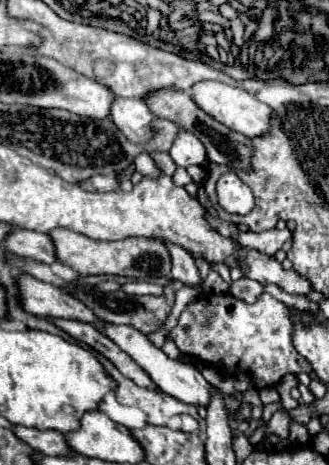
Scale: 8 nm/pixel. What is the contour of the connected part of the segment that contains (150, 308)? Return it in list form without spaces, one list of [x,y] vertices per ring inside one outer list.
[[[170,280],[166,286],[164,286],[164,294],[162,296],[128,296],[124,292],[98,292],[98,290],[90,290],[88,286],[84,286],[82,292],[76,292],[72,296],[76,296],[78,300],[82,300],[90,310],[94,310],[94,314],[98,318],[102,318],[104,322],[110,322],[110,324],[126,324],[126,326],[134,326],[136,330],[142,330],[144,334],[146,332],[152,332],[156,330],[158,326],[164,324],[164,320],[168,318],[172,306],[174,306],[174,294],[176,290],[180,290],[184,284],[178,282],[178,280]]]

